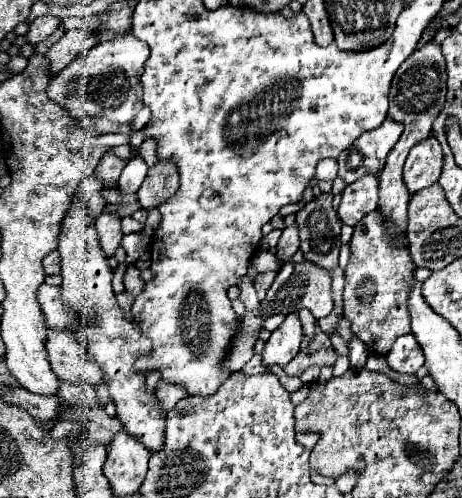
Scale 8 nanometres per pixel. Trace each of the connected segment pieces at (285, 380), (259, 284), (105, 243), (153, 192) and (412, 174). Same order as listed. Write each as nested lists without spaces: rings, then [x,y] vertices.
[[[278,366],[273,367],[272,372],[279,378],[281,384],[288,392],[294,392],[303,386],[307,386],[299,377],[287,376],[284,370]]]
[[[265,272],[265,274],[259,274],[259,276],[255,278],[255,288],[257,288],[259,300],[263,300],[263,296],[267,294],[267,290],[271,288],[275,276],[277,276],[277,272]]]
[[[105,208],[105,210],[97,216],[95,226],[97,226],[99,238],[101,238],[101,248],[105,250],[107,256],[113,256],[113,252],[119,248],[121,238],[123,238],[121,218],[115,216],[115,212],[111,212],[111,210]]]
[[[159,160],[155,166],[149,168],[149,174],[143,182],[143,186],[137,192],[137,200],[141,208],[153,210],[159,208],[159,204],[167,202],[179,188],[179,172],[175,164],[169,160]]]
[[[427,138],[415,148],[411,148],[405,168],[403,168],[403,182],[411,194],[435,184],[441,176],[443,152],[441,144],[435,138]]]

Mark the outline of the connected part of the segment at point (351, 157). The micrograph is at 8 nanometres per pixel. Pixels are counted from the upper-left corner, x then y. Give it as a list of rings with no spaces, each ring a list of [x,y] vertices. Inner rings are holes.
[[[385,120],[379,128],[365,132],[339,158],[339,176],[351,184],[365,174],[379,174],[385,166],[387,154],[403,134],[403,124]]]

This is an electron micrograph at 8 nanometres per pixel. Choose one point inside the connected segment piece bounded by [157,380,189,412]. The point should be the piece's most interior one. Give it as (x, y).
(169, 395)

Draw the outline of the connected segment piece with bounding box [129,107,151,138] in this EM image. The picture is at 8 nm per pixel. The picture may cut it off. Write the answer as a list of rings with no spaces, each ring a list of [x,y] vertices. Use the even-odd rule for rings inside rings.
[[[144,107],[143,109],[141,109],[136,117],[134,117],[133,119],[133,123],[131,121],[131,128],[132,128],[132,132],[129,134],[129,138],[131,138],[132,134],[140,129],[142,129],[150,120],[151,118],[151,110],[149,110],[149,108]]]

